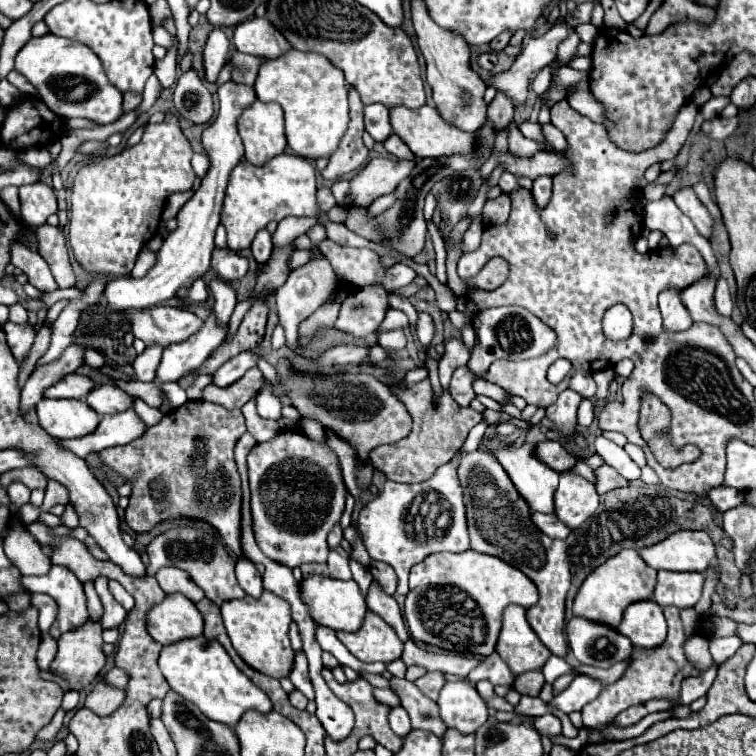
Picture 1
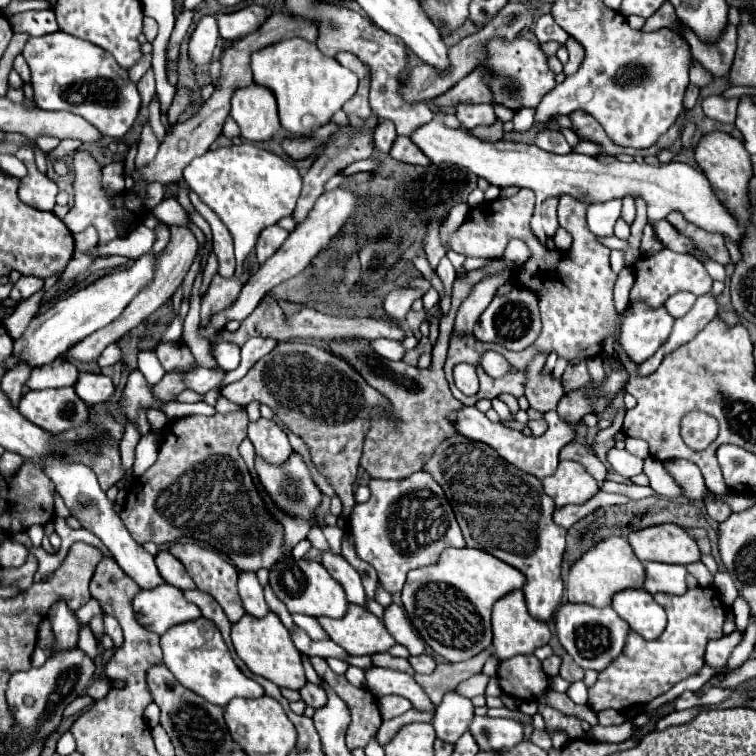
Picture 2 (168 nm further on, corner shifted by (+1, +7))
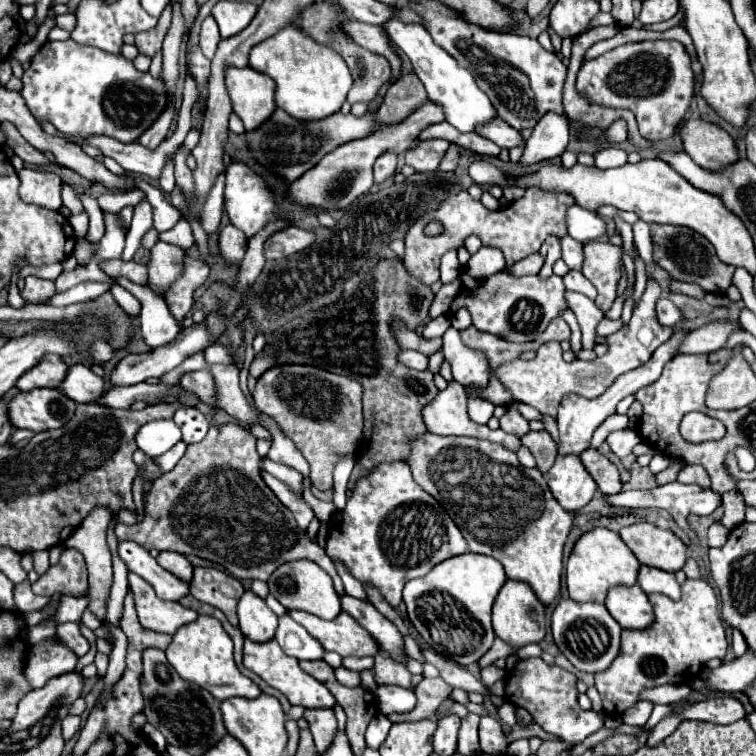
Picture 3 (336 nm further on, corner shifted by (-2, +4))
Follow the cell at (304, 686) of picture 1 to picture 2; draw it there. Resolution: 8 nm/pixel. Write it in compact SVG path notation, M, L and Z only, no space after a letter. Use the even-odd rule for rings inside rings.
M306 682L304 688L300 688L300 696L312 708L320 708L320 706L326 704L326 692L312 682Z

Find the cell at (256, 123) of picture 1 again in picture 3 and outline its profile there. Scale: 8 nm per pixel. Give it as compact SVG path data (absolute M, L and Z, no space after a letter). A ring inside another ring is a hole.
M225 67L225 87L233 103L233 111L241 117L245 129L261 125L275 107L275 83L251 67Z

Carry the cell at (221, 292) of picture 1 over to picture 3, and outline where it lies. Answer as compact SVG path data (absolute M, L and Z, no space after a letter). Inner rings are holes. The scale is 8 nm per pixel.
M227 225L219 233L219 249L227 261L241 261L245 255L247 237L237 227Z

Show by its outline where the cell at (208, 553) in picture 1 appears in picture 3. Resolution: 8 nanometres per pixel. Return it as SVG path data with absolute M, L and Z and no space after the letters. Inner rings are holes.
M195 567L195 571L193 571L191 595L201 603L209 603L209 605L221 609L231 625L237 625L235 607L243 593L245 593L243 585L235 577L231 577L219 569Z

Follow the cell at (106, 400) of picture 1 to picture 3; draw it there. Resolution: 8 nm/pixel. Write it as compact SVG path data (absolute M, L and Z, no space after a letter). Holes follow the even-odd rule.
M77 363L67 369L67 375L57 389L75 403L91 403L105 391L105 381L97 377L89 367Z

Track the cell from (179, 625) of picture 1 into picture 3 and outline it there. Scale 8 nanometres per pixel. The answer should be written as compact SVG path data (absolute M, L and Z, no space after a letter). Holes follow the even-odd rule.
M129 571L129 587L133 591L139 621L145 629L173 635L179 627L197 619L197 613L193 613L193 609L185 609L177 601L159 599L153 587L131 571Z

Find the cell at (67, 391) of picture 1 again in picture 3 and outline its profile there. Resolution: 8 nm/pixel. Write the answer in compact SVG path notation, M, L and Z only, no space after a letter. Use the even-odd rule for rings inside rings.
M47 355L43 357L33 369L29 369L25 375L19 377L17 389L19 391L31 391L37 387L57 387L67 373L67 365L59 355Z

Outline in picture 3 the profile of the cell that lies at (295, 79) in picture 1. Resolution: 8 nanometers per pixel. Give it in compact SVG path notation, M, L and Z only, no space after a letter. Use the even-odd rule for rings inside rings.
M295 23L285 25L279 33L255 45L249 55L249 65L275 81L277 107L305 121L325 119L337 113L353 85L353 77L339 53L301 33Z

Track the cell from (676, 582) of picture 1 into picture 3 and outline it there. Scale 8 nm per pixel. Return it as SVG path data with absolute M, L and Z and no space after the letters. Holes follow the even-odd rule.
M641 567L637 575L639 587L649 595L649 593L663 593L671 599L681 597L681 587L675 579L675 573L667 573L655 567Z

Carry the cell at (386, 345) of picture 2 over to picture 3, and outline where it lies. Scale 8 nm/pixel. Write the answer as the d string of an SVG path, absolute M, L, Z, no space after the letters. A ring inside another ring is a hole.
M403 349L399 353L399 361L405 363L407 367L411 367L411 369L417 369L417 371L427 371L429 369L429 357L425 357L425 355L417 353L417 351Z

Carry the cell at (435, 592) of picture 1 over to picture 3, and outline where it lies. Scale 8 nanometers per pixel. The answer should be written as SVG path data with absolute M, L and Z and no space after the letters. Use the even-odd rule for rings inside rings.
M465 553L435 565L425 577L413 579L403 589L407 615L419 635L443 657L459 665L477 663L493 645L491 605L507 581L499 561L487 555Z

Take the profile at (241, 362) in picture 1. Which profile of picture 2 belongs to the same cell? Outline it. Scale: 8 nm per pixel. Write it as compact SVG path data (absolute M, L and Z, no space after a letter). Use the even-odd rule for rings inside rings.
M198 368L194 372L190 372L186 376L186 386L198 394L206 394L210 392L212 388L220 386L222 380L226 378L226 370L224 368Z

